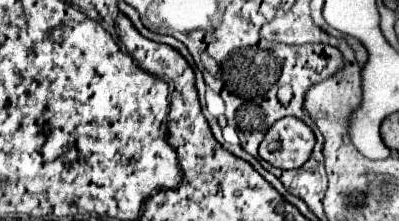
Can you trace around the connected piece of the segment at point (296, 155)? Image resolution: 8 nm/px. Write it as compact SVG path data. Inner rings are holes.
M297 117L275 121L259 145L259 157L279 169L299 169L311 157L313 131Z

